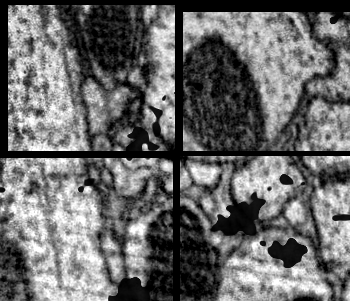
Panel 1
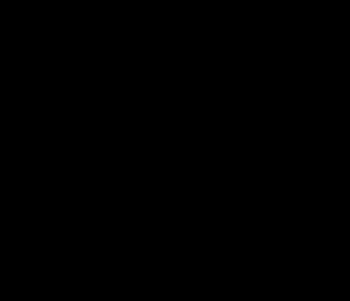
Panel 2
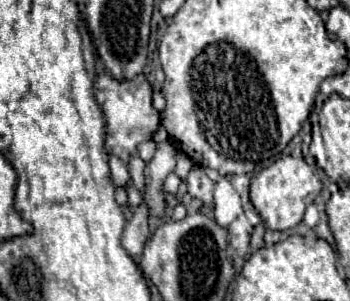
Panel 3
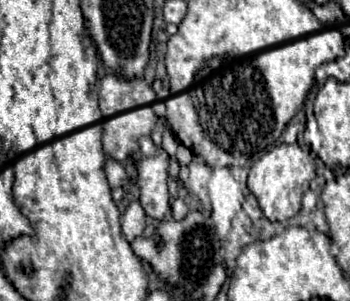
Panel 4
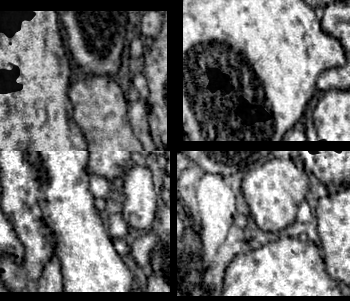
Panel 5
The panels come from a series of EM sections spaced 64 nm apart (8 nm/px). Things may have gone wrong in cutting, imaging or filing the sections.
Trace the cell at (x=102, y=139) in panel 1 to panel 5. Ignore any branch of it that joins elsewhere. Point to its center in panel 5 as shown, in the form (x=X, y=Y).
(x=99, y=187)

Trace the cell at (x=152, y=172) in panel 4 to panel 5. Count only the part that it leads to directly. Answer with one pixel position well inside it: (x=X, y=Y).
(x=140, y=211)

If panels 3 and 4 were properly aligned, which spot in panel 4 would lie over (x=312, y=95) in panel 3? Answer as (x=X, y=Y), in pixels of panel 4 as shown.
(x=307, y=82)

